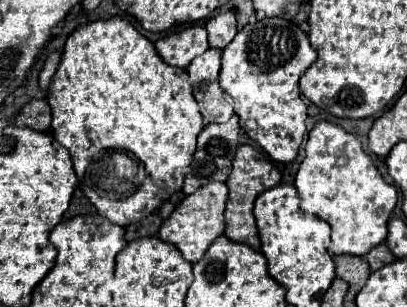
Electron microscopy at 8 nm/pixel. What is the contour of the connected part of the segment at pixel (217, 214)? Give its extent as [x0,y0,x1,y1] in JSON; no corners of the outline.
[158,181,228,263]

